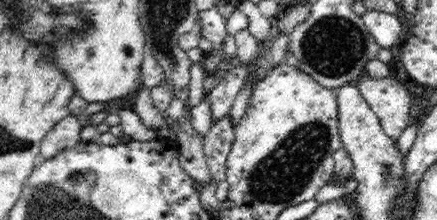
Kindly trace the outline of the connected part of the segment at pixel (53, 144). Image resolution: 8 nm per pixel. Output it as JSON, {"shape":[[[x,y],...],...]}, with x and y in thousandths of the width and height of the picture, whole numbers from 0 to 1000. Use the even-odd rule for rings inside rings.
{"shape":[[[160,518],[151,536],[140,541],[101,618],[89,682],[92,718],[98,727],[119,718],[135,686],[169,673],[178,655],[185,655],[185,577],[172,523]]]}

